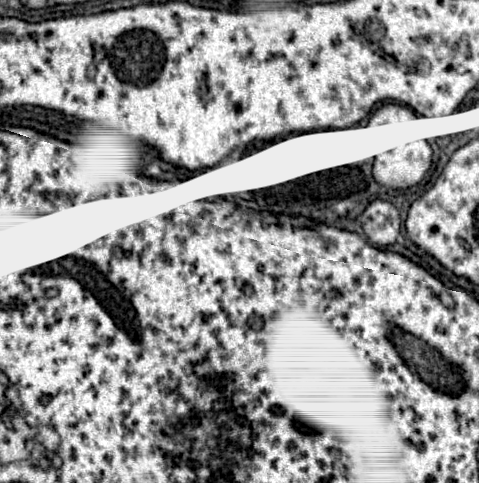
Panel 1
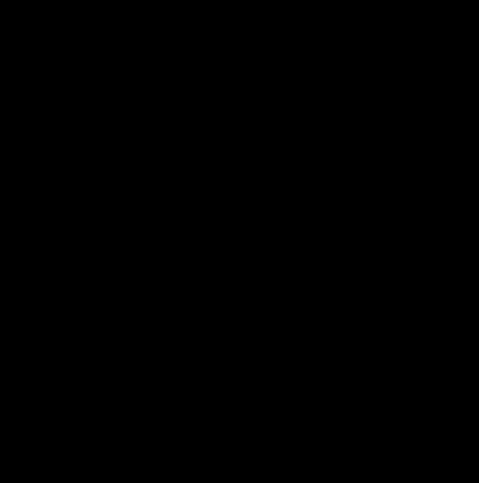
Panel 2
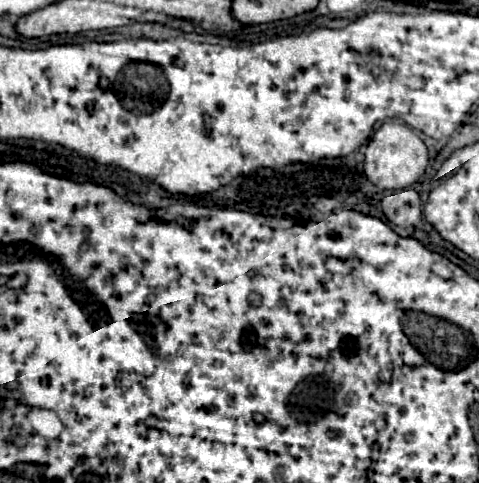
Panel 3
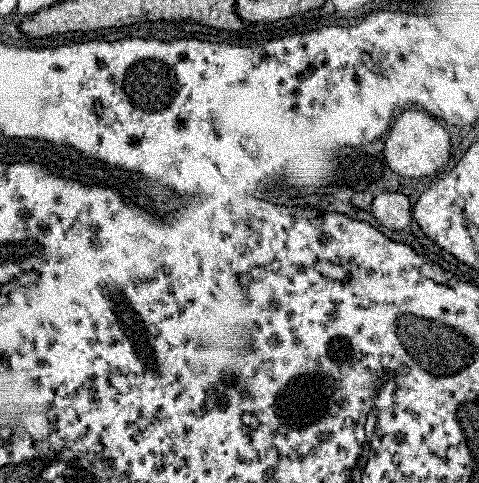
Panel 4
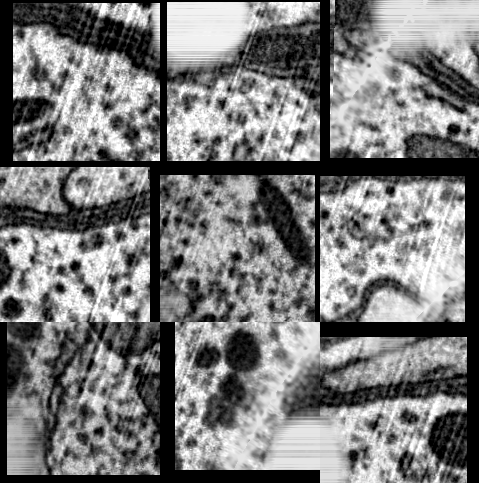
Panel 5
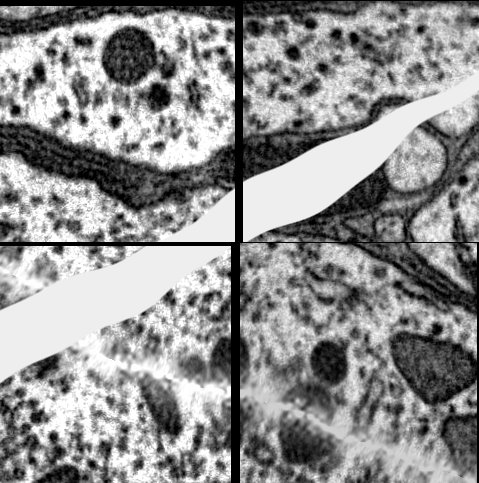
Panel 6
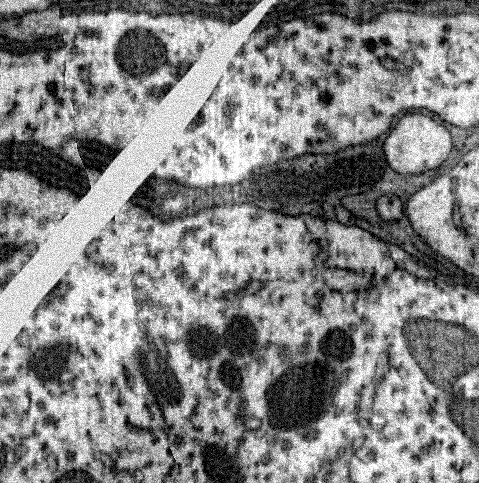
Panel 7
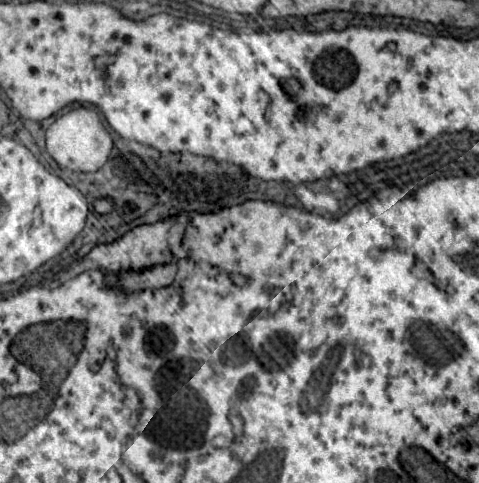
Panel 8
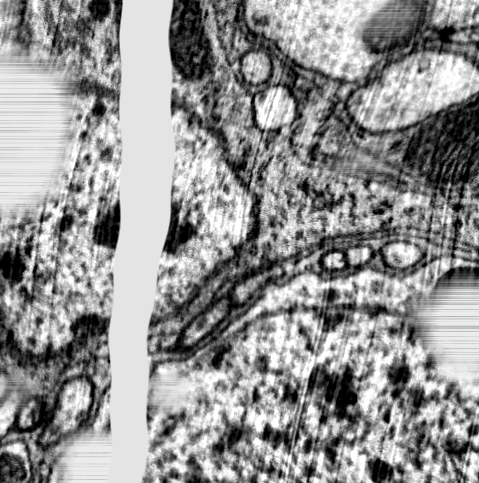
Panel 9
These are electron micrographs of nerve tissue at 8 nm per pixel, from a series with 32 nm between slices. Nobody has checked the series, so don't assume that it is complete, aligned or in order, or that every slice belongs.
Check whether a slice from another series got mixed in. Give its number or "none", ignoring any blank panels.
9

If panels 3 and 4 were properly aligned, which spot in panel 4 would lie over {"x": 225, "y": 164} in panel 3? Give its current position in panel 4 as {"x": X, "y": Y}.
{"x": 235, "y": 164}

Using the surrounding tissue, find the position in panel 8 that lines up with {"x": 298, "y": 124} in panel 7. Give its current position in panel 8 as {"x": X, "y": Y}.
{"x": 194, "y": 123}

